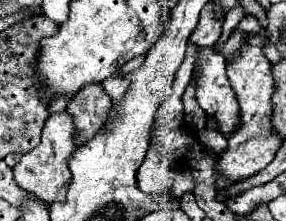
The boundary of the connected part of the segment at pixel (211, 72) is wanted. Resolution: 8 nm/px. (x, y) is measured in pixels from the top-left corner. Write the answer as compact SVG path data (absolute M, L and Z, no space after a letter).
M213 47L203 49L197 59L195 69L197 69L197 101L201 109L207 113L207 117L217 119L219 133L223 133L225 137L231 135L239 127L241 119L239 119L239 105L237 105L235 91L229 87L229 79L225 75L225 57L213 51Z

